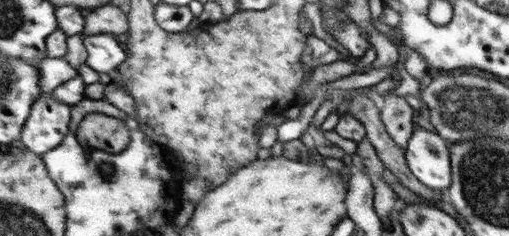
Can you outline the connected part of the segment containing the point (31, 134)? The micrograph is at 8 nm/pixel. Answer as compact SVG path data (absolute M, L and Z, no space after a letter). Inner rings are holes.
M43 92L23 127L23 145L38 155L58 147L68 135L71 111L72 106L58 101L53 92Z

